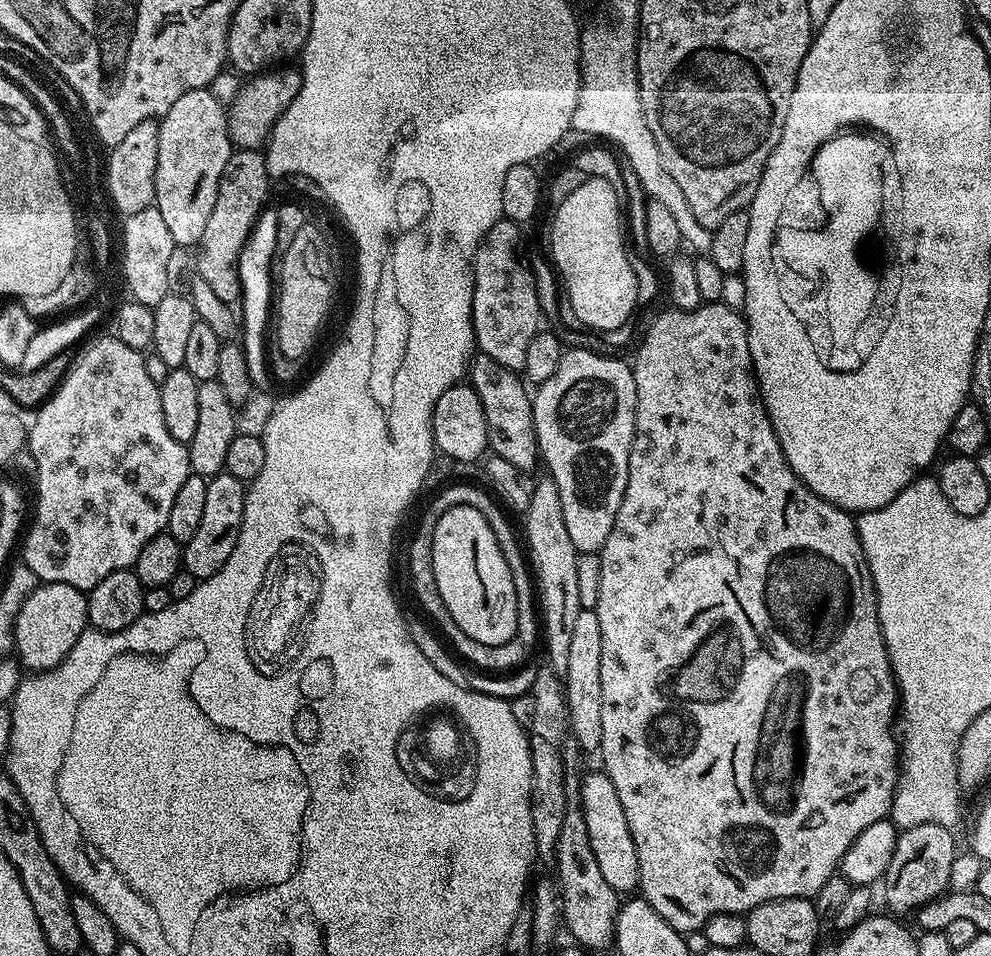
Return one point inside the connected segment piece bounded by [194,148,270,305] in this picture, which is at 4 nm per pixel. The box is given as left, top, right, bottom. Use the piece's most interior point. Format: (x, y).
(243, 187)

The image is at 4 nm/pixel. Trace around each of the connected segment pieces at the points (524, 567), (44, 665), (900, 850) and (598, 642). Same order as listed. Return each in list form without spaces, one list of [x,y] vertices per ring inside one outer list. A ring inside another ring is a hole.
[[[456,484],[453,488],[444,488],[437,491],[431,497],[430,503],[423,509],[422,518],[416,528],[416,537],[412,540],[412,549],[408,552],[408,563],[406,564],[407,575],[409,576],[414,572],[428,572],[428,528],[434,528],[438,522],[439,515],[445,513],[445,510],[436,510],[436,507],[434,507],[438,506],[438,498],[439,500],[448,500],[448,505],[451,506],[474,506],[474,510],[478,510],[478,514],[482,514],[482,518],[486,518],[486,522],[490,522],[490,530],[494,530],[494,538],[498,538],[498,546],[502,550],[502,554],[506,560],[512,560],[510,570],[514,578],[516,605],[518,606],[518,618],[521,625],[527,626],[527,624],[534,623],[535,620],[537,623],[538,596],[534,591],[534,576],[530,571],[530,564],[526,559],[525,549],[522,547],[521,541],[520,544],[516,541],[516,532],[512,529],[511,522],[504,517],[505,509],[487,491],[485,492],[480,488],[475,488],[472,484]],[[431,510],[434,510],[434,512],[431,512]]]
[[[41,583],[26,602],[22,602],[16,623],[12,626],[15,655],[29,673],[49,672],[60,667],[66,654],[74,650],[74,642],[78,642],[88,627],[88,598],[85,593],[74,586]]]
[[[937,824],[906,828],[897,835],[894,858],[890,858],[890,866],[882,881],[884,900],[888,903],[889,913],[915,913],[916,909],[926,902],[936,900],[949,891],[952,867],[956,864],[956,840],[952,835],[953,829]]]
[[[581,608],[574,618],[574,630],[570,637],[570,655],[566,658],[566,670],[562,674],[564,698],[568,702],[568,724],[571,737],[586,754],[599,753],[602,746],[602,622],[598,622],[595,608]]]

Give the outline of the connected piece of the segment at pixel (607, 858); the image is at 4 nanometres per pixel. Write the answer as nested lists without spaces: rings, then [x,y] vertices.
[[[589,771],[581,780],[580,809],[586,818],[586,830],[590,833],[590,846],[594,846],[594,858],[598,858],[598,866],[602,866],[606,882],[610,882],[618,894],[635,893],[640,886],[638,850],[634,850],[634,838],[630,838],[630,826],[626,826],[626,814],[622,814],[622,802],[618,802],[618,790],[614,790],[614,782],[610,782],[604,771]]]

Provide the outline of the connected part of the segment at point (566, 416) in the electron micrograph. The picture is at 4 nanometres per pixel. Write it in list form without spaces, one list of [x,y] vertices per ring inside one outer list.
[[[584,348],[565,351],[555,374],[535,389],[532,413],[540,460],[548,466],[550,479],[558,486],[570,542],[574,542],[577,553],[599,552],[606,538],[610,538],[610,526],[614,526],[618,506],[622,506],[626,494],[630,450],[636,436],[636,387],[631,367],[612,356],[599,356]]]

